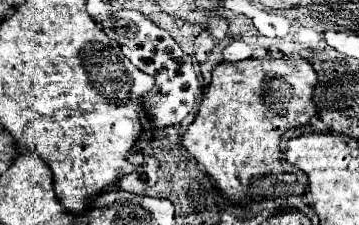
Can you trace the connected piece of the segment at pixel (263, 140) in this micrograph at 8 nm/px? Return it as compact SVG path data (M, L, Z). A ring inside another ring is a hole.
M265 56L265 58L247 58L239 62L221 62L213 68L213 78L205 96L201 100L199 112L193 124L183 134L183 146L197 160L197 164L215 178L217 186L237 202L249 192L253 178L261 178L271 170L281 168L281 136L289 128L305 126L317 114L317 108L311 100L311 92L317 84L317 74L309 60L301 56Z

